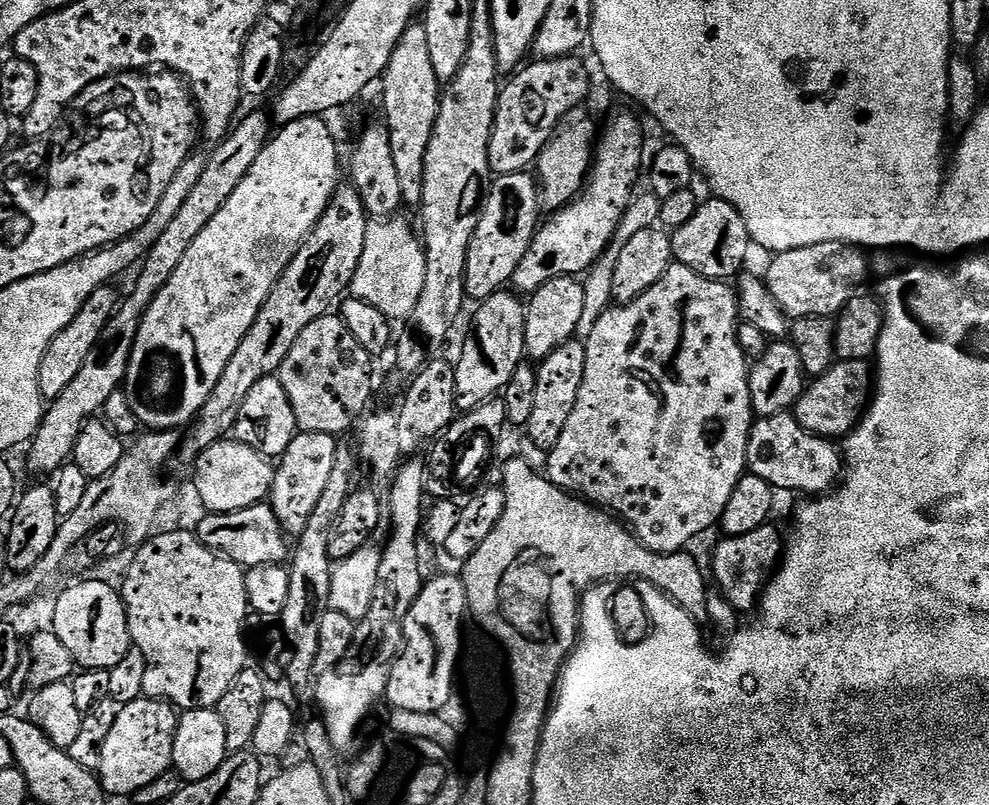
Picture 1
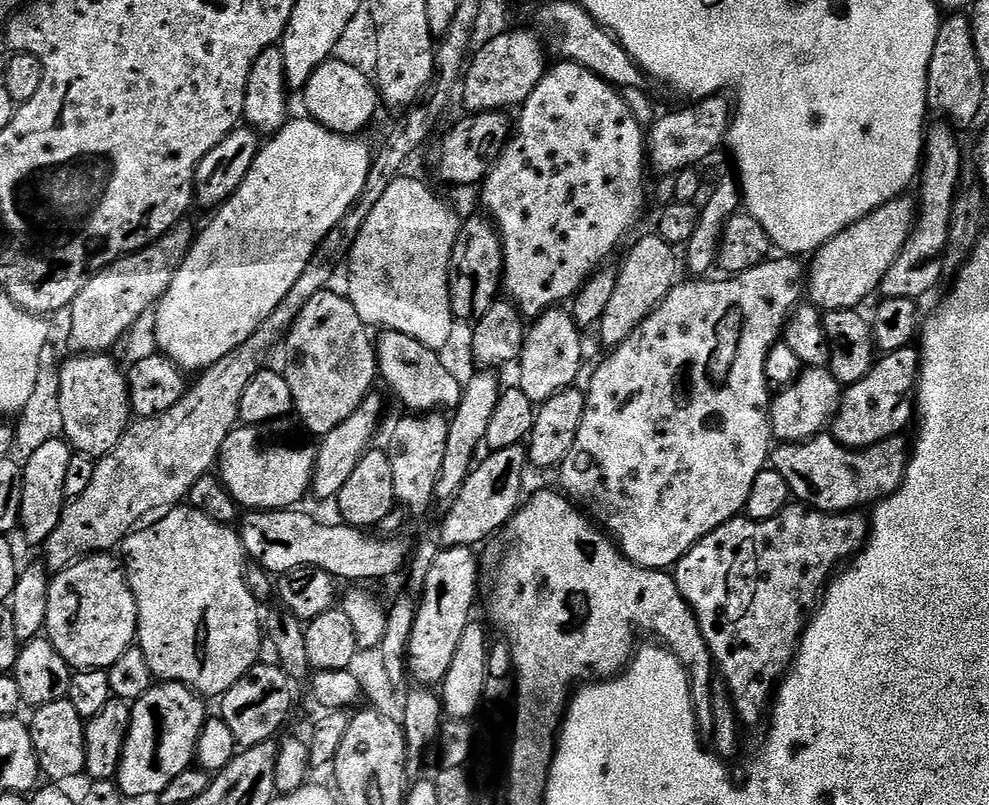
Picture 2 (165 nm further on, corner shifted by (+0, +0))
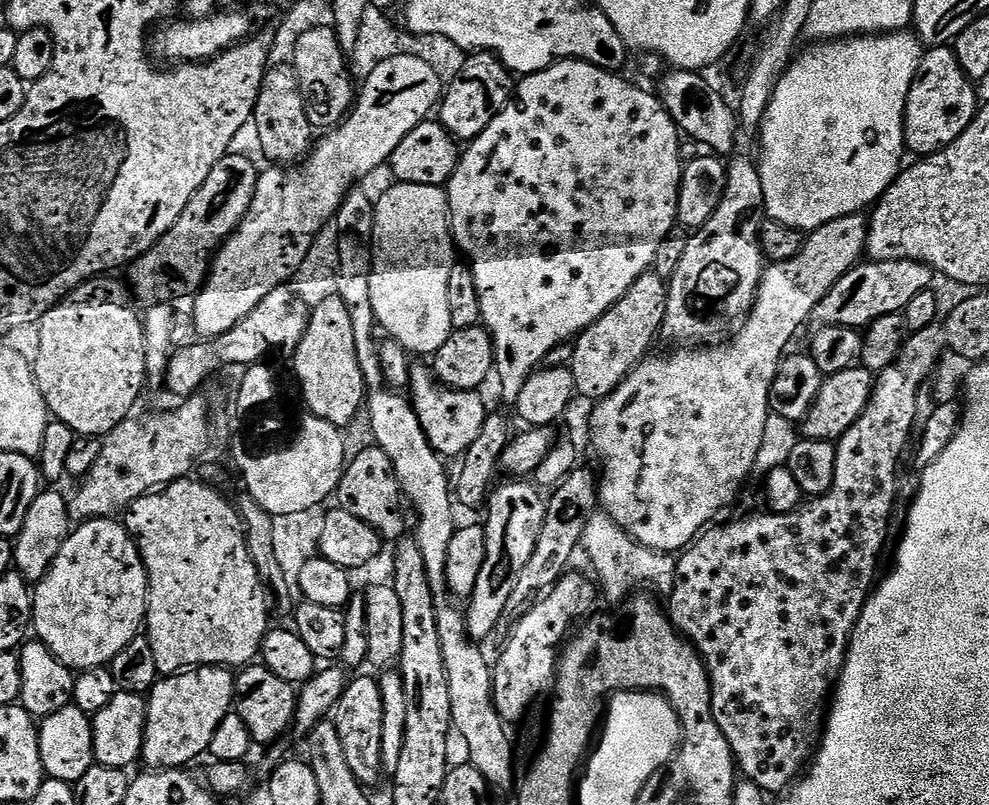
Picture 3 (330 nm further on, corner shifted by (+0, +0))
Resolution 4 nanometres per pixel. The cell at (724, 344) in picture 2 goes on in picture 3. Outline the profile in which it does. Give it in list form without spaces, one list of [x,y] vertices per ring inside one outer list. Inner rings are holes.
[[[863,215],[843,216],[834,218],[834,222],[826,222],[826,226],[815,228],[805,239],[798,254],[786,262],[769,263],[765,267],[760,285],[756,291],[756,300],[752,304],[752,313],[744,319],[744,324],[736,331],[735,336],[726,344],[715,346],[680,346],[669,356],[649,355],[629,374],[605,400],[595,405],[592,416],[591,443],[596,452],[604,459],[604,477],[598,480],[598,504],[613,521],[640,543],[652,551],[679,554],[713,523],[712,520],[723,508],[728,508],[736,500],[736,494],[744,484],[744,479],[757,467],[756,459],[762,447],[762,438],[766,431],[766,422],[770,413],[769,400],[771,388],[775,382],[776,372],[781,361],[789,351],[788,343],[796,336],[796,331],[815,313],[818,305],[826,298],[828,291],[835,286],[845,274],[861,263],[866,250],[868,237],[868,220]]]

